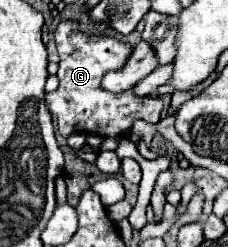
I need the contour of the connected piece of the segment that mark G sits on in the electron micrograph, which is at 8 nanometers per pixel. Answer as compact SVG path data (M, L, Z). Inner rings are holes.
M63 21L55 29L55 41L59 51L59 87L53 93L45 95L47 109L51 115L57 117L58 132L69 137L75 131L83 133L95 133L101 137L125 137L131 129L131 123L135 119L143 119L149 123L157 123L161 119L163 103L159 97L137 97L131 91L125 93L109 93L101 89L101 77L103 73L111 69L119 69L125 65L127 57L131 55L131 45L121 43L113 37L85 37L75 23Z

